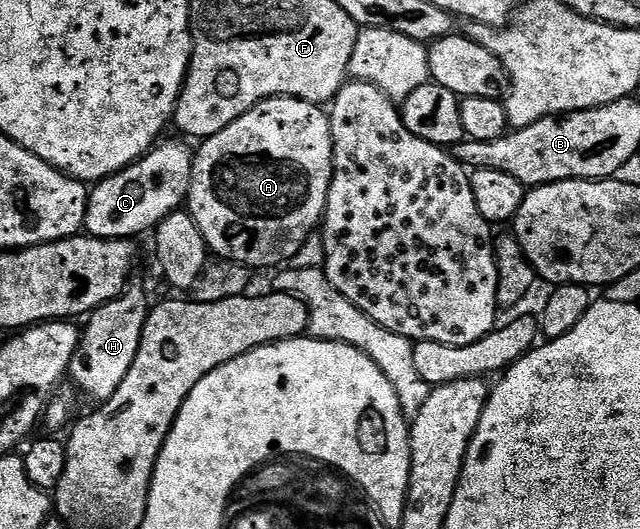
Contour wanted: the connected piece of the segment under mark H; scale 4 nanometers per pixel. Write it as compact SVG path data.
M134 286L89 315L88 324L86 328L83 327L80 336L80 354L87 359L86 366L81 360L75 360L70 363L68 374L71 379L74 377L79 388L94 403L107 402L123 383L128 369L135 363L149 311L147 296Z

